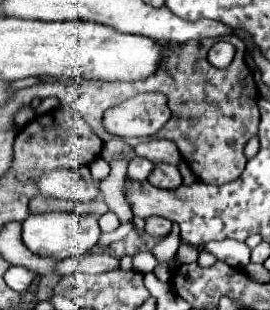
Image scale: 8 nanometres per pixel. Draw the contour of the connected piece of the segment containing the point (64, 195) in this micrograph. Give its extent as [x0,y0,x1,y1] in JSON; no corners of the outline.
[39,167,101,203]

